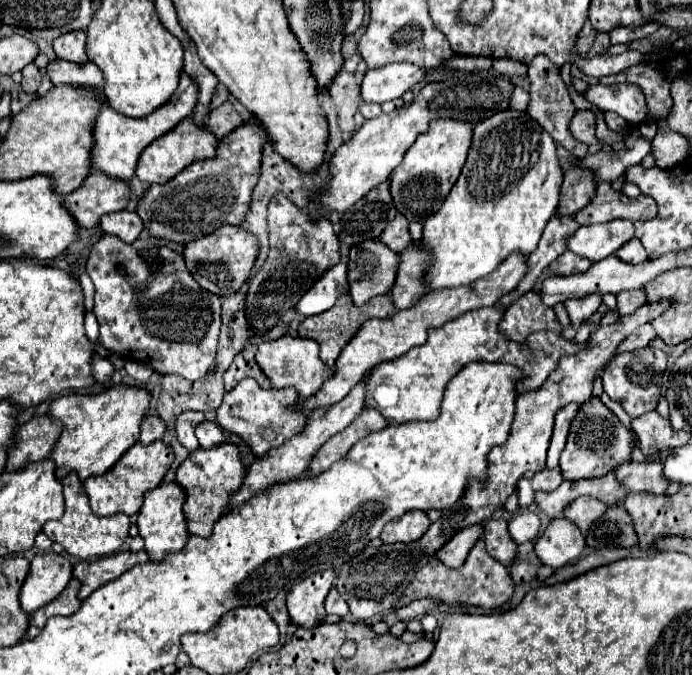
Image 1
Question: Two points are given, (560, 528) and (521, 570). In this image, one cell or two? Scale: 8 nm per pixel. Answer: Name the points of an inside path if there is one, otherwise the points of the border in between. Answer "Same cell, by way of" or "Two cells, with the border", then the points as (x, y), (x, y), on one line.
Two cells, with the border (534, 542), (534, 551), (536, 552), (536, 555), (538, 556), (538, 559), (540, 559), (540, 561), (542, 562), (543, 566)

